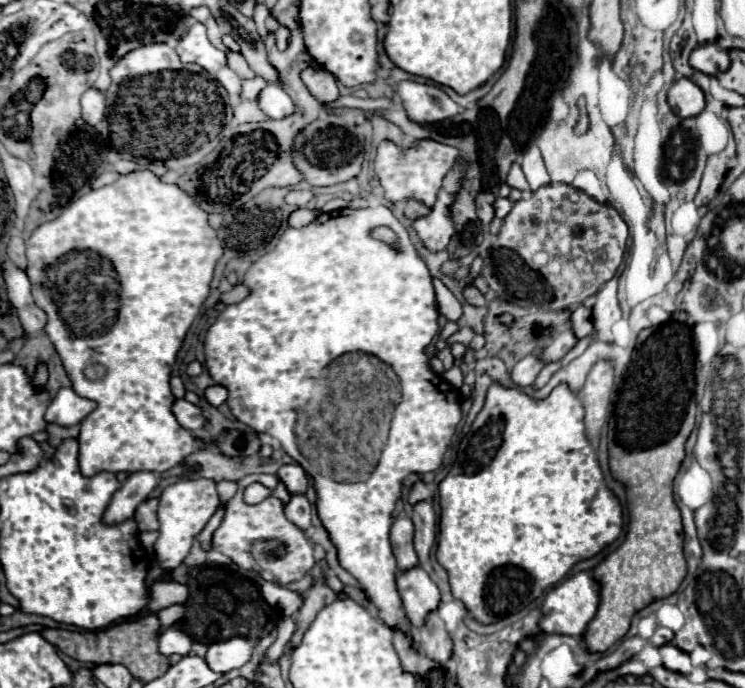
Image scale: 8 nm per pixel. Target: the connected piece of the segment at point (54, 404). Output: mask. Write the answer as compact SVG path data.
M61 389L55 395L55 399L49 403L45 421L69 427L69 425L75 425L81 419L85 419L95 407L97 407L95 401L79 397L73 389Z

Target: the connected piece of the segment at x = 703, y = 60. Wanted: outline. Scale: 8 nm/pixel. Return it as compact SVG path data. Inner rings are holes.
M705 43L693 49L691 53L691 67L703 71L707 75L717 75L729 67L729 51L719 49L717 43Z

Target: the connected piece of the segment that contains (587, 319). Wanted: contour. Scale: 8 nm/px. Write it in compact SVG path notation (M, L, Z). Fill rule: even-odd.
M579 305L577 309L573 309L571 313L571 329L575 331L575 335L579 339L583 339L585 335L589 335L593 331L593 321L591 321L591 311L585 309L583 305Z

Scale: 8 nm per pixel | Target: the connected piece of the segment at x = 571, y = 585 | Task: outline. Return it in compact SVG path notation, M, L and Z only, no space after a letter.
M579 571L565 579L563 583L555 585L543 603L543 617L541 617L541 629L547 633L565 633L565 635L581 635L589 621L593 619L599 605L599 583L595 581L591 571Z

